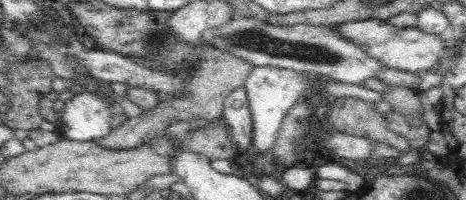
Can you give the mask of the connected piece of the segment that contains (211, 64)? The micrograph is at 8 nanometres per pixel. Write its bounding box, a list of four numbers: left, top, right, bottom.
[95,49,254,149]

